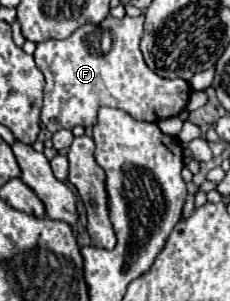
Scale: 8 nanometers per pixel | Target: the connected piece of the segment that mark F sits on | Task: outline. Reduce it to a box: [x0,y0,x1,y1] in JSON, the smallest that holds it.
[33,16,189,132]

